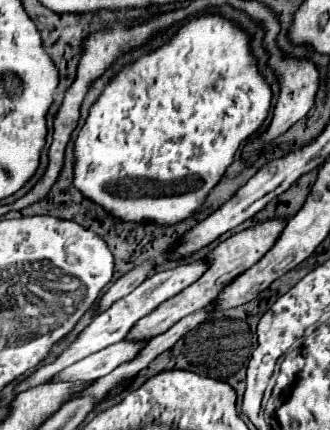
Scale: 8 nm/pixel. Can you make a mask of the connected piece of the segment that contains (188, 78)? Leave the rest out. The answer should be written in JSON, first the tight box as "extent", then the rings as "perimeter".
{"extent":[74,16,272,224],"perimeter":[[[200,16],[200,18],[194,18],[188,24],[184,24],[178,30],[178,34],[168,44],[164,44],[160,50],[156,50],[156,52],[144,56],[140,62],[132,64],[130,72],[120,72],[120,76],[106,86],[102,96],[90,108],[86,124],[82,126],[82,130],[78,132],[78,138],[76,138],[76,148],[74,148],[74,154],[76,154],[74,186],[84,196],[92,198],[92,202],[104,206],[104,210],[108,210],[110,214],[114,214],[114,216],[118,216],[122,220],[128,220],[128,222],[132,220],[132,222],[176,224],[176,222],[188,218],[194,210],[198,210],[202,206],[206,194],[218,184],[218,180],[222,178],[224,170],[232,164],[234,154],[238,152],[238,148],[260,128],[260,124],[268,116],[270,98],[272,98],[272,90],[264,82],[264,78],[258,74],[256,60],[250,56],[250,50],[248,50],[246,34],[240,28],[232,26],[230,22],[222,20],[220,16]]]}

